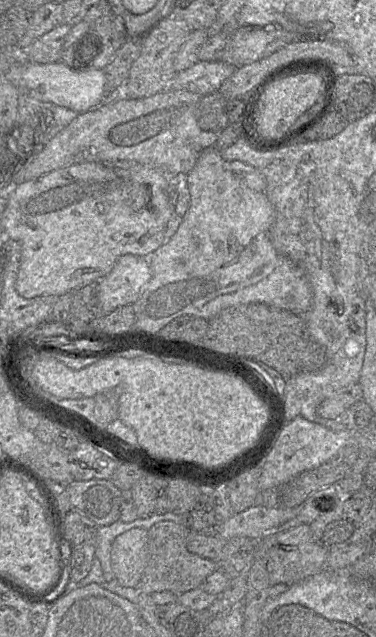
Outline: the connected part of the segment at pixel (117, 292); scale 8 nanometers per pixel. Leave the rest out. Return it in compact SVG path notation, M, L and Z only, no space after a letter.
M126 254L118 258L111 271L97 281L98 307L107 315L119 307L133 304L143 287L151 279L148 258Z

